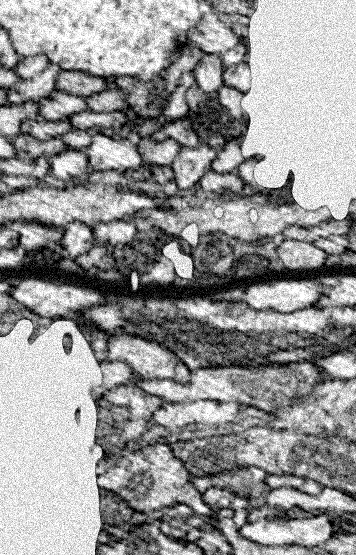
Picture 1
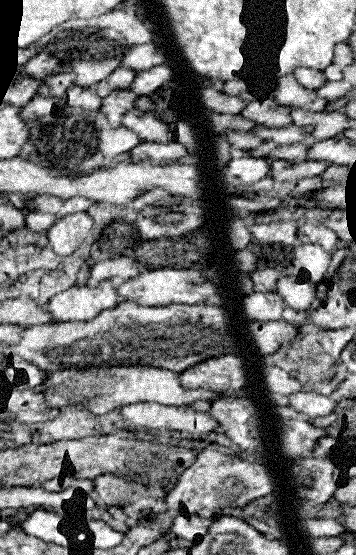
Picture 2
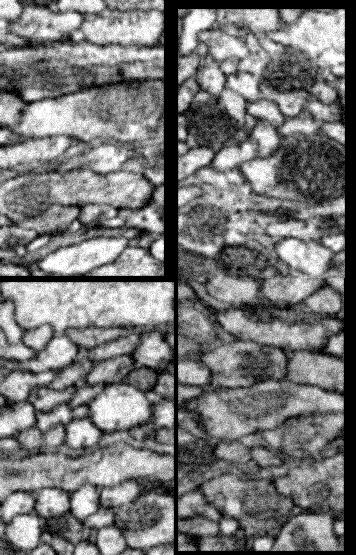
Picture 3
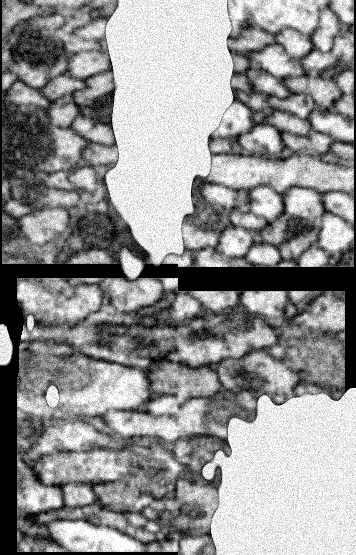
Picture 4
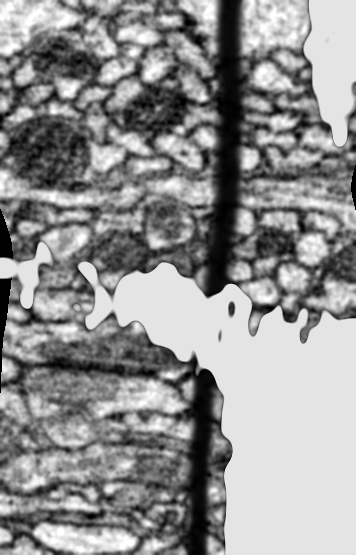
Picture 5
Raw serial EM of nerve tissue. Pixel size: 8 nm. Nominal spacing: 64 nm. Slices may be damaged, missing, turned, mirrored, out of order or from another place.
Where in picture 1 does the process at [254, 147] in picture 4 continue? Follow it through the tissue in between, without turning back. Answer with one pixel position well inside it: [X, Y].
[72, 167]

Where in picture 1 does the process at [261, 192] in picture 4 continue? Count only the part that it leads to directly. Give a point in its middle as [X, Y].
[76, 238]

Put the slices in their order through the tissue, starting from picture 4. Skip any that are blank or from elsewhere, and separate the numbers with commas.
4, 3, 5, 2, 1

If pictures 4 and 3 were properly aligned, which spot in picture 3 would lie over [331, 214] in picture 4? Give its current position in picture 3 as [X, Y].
[30, 513]

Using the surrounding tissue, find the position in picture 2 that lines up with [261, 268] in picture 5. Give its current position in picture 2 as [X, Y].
[257, 282]

